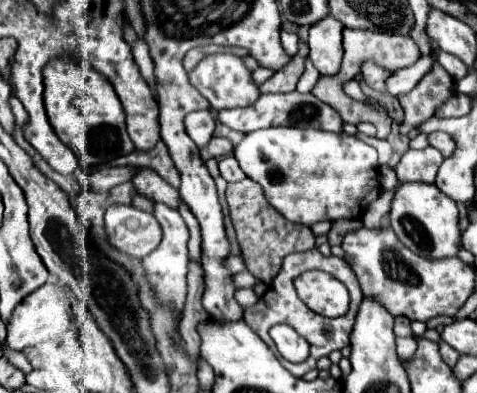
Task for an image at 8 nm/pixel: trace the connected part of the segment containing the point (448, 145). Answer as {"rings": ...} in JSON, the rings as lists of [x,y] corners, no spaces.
{"rings":[[[433,132],[433,134],[429,134],[429,144],[433,148],[437,148],[443,154],[443,158],[449,158],[453,154],[453,150],[455,150],[453,138],[449,134],[445,134],[445,132]]]}

